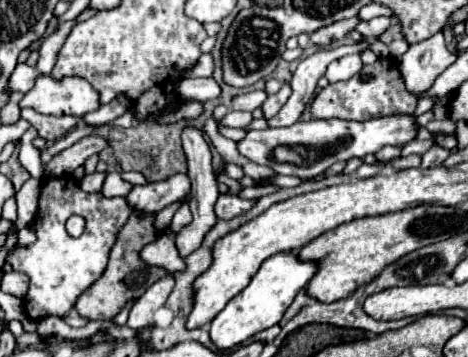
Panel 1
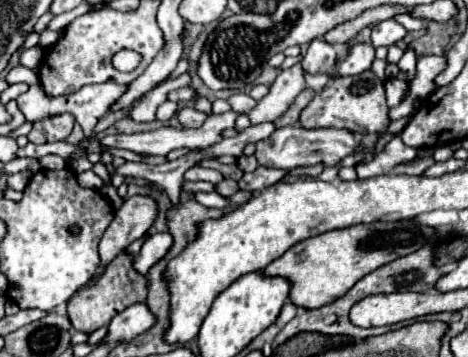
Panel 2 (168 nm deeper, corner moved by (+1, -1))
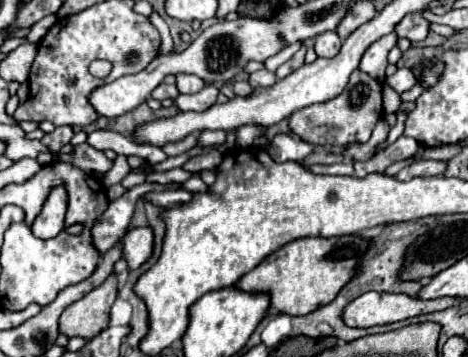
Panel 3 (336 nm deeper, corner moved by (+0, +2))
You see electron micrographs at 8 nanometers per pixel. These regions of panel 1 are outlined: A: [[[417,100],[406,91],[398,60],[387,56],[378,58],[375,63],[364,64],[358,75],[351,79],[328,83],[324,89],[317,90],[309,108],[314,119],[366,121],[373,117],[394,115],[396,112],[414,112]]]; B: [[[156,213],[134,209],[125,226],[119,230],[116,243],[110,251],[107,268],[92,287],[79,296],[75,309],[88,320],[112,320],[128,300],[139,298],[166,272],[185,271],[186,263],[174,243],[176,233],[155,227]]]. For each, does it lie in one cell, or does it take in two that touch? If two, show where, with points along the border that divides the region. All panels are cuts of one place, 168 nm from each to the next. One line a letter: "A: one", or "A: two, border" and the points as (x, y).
A: one
B: two, border (162, 231), (154, 242), (140, 251), (140, 256), (147, 263), (161, 266), (166, 271)

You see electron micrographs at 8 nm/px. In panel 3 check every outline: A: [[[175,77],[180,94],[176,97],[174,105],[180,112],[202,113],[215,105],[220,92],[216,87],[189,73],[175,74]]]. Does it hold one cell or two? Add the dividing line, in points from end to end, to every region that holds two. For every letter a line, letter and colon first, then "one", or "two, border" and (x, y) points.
A: two, border (206, 84), (197, 92), (180, 94)

